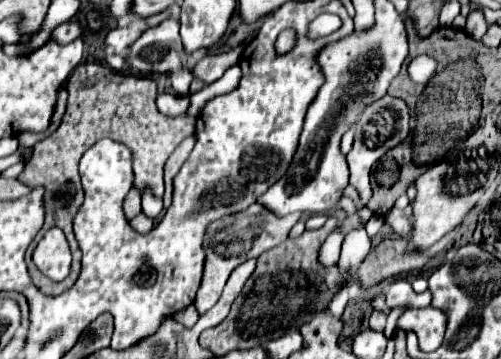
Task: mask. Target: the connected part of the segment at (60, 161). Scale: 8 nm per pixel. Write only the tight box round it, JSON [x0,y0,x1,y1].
[18,63,196,295]

